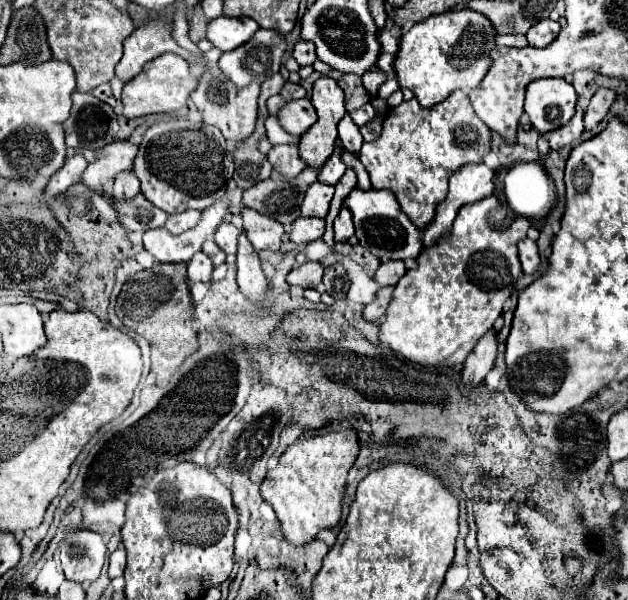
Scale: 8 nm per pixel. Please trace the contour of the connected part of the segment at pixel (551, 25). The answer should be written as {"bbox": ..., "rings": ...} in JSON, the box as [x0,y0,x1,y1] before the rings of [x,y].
{"bbox":[526,19,560,47],"rings":[[[546,19],[546,21],[540,21],[534,27],[530,27],[526,37],[532,47],[546,47],[558,37],[558,33],[560,33],[560,23]]]}

